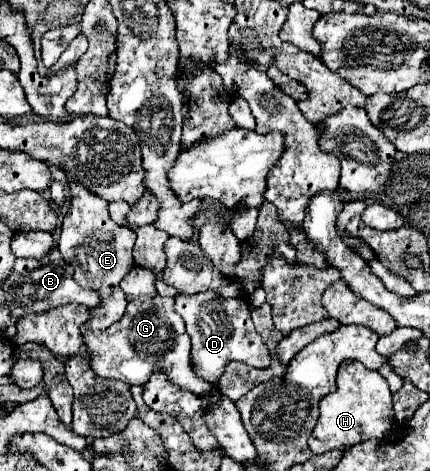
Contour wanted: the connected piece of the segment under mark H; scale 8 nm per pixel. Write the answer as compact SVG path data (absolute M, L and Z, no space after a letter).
M349 362L339 368L337 390L319 402L319 412L319 422L309 436L309 448L313 454L347 448L371 438L383 438L395 422L387 380L379 372L369 370L357 362Z

